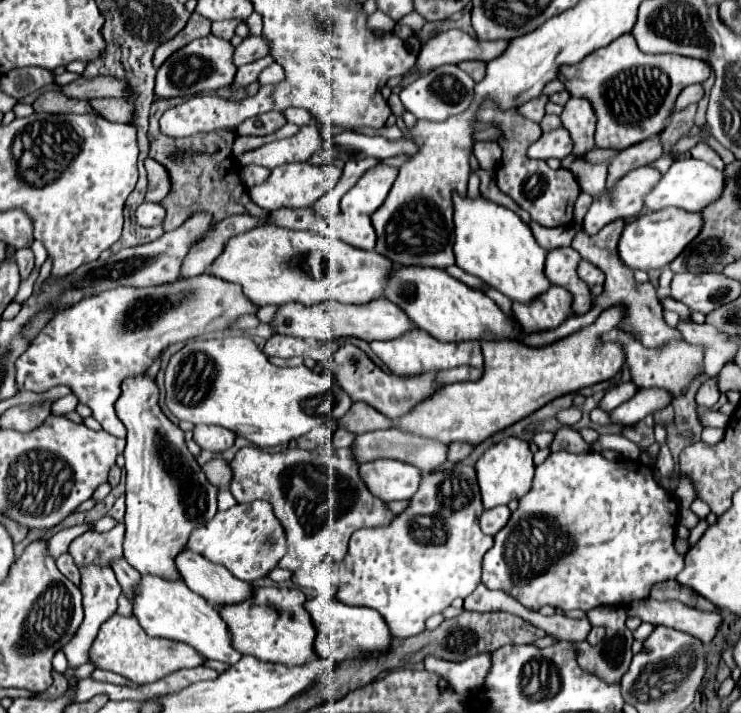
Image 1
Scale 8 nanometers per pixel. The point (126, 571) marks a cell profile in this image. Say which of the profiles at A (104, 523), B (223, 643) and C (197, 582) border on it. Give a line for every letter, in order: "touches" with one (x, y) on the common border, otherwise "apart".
A: apart
B: touches (134, 587)
C: apart

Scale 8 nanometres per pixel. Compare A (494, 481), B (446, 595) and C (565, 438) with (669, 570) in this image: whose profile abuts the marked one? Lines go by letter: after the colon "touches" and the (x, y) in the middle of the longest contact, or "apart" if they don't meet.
A: touches (532, 483)
B: touches (482, 560)
C: touches (572, 452)

